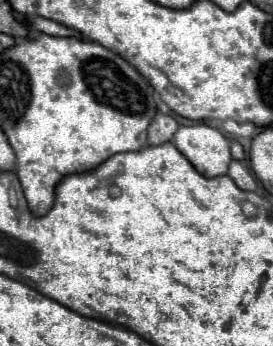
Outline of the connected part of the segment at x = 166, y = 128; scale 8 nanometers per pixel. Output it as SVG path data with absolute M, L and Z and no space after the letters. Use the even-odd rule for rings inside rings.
M158 112L148 126L148 144L158 146L160 142L170 142L176 130L178 130L178 122L170 114Z

